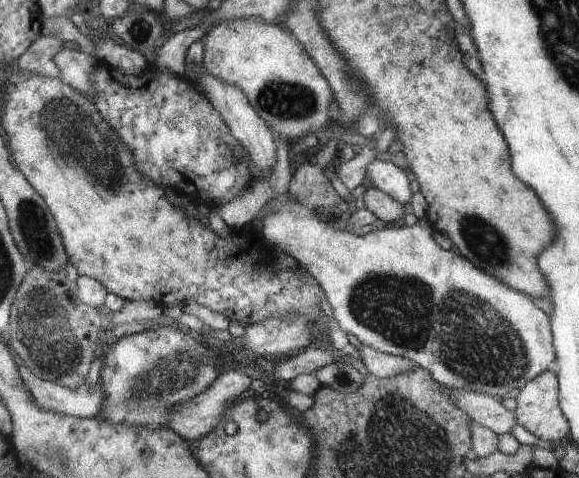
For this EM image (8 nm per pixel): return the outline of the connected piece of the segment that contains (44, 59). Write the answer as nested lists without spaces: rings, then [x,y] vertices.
[[[41,34],[18,58],[17,69],[48,79],[60,79],[60,69],[53,63],[53,58],[62,47],[66,46],[68,44],[63,43],[57,36]]]

